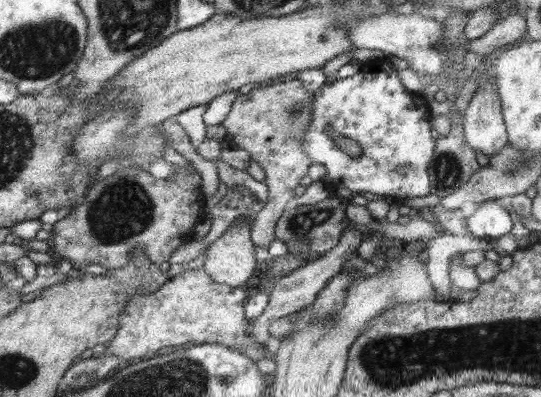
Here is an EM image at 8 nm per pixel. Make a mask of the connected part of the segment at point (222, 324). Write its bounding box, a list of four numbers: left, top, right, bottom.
[105,270,274,361]

